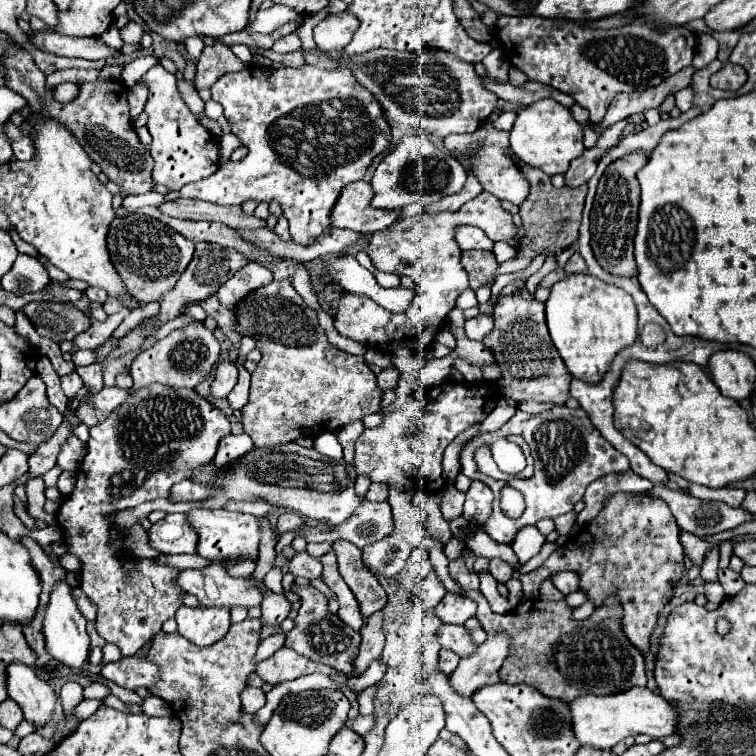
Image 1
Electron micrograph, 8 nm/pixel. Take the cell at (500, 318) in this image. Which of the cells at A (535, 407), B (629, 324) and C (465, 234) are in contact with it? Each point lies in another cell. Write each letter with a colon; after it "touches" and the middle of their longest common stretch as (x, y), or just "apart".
A: touches (536, 401)
B: touches (553, 343)
C: apart

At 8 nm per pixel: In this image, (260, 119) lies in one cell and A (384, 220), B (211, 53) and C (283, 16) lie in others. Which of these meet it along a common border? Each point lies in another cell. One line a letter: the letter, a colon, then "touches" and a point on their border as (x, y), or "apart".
A: touches (338, 199)
B: touches (227, 72)
C: apart

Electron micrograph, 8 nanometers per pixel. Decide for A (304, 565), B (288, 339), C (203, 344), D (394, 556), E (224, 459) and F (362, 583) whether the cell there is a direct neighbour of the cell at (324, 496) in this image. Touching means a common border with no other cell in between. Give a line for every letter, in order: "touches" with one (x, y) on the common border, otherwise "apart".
A: apart
B: touches (274, 445)
C: apart
D: apart
E: touches (242, 456)
F: apart

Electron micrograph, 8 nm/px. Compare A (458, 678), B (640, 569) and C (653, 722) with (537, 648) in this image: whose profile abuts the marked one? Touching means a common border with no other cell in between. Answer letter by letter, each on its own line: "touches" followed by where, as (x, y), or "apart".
A: touches (508, 651)
B: touches (620, 623)
C: touches (607, 694)

